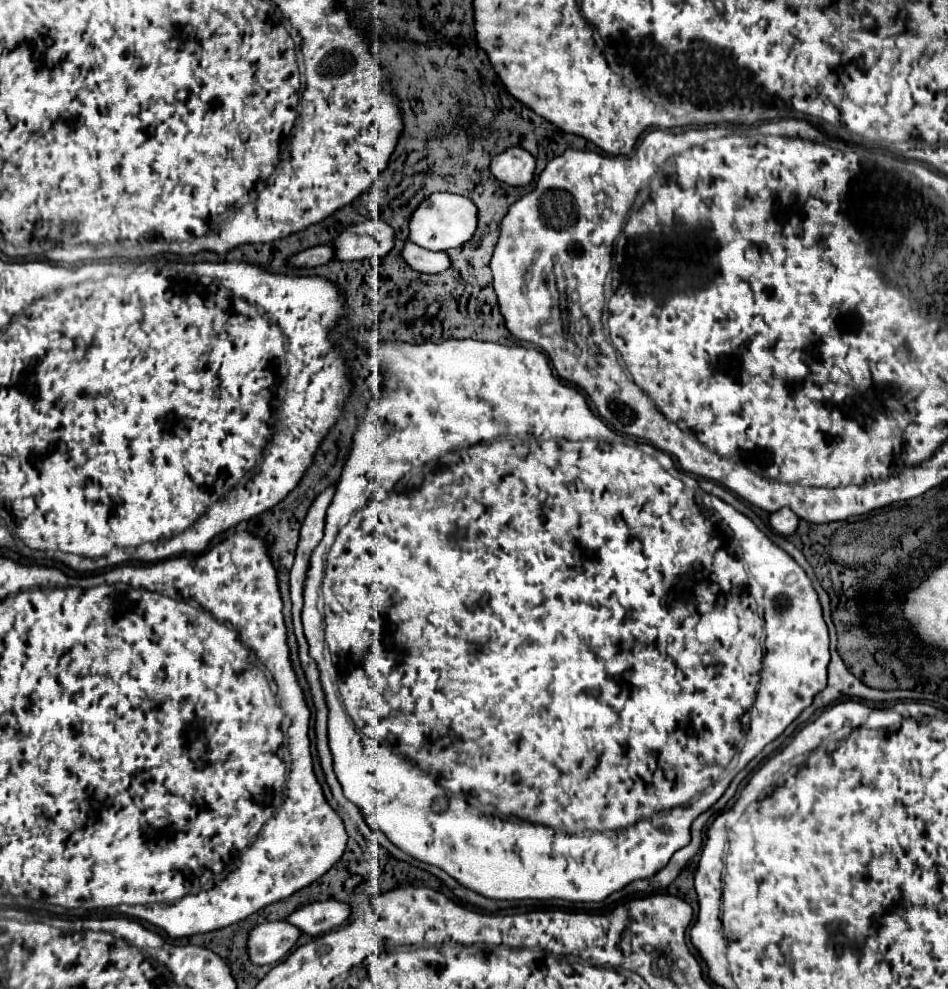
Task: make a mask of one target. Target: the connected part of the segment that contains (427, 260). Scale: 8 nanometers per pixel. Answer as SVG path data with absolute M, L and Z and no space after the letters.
M405 241L401 257L413 271L419 271L419 273L441 273L449 267L447 253L427 251L419 245L413 245L411 241Z

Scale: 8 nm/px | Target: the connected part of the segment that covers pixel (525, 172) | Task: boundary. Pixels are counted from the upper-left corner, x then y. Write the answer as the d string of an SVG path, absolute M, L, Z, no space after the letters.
M509 147L497 157L493 157L489 169L497 177L497 181L521 187L531 183L535 171L535 159L521 147Z

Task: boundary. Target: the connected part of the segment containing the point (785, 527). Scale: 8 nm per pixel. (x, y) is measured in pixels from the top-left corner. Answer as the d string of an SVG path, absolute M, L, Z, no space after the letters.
M783 507L783 509L779 509L779 511L769 515L769 525L773 527L773 531L777 531L781 535L795 533L797 523L799 523L799 517L791 509L787 509L787 507Z

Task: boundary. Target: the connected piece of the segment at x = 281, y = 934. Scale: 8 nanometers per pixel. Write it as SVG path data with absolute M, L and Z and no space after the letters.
M287 921L253 927L247 941L249 961L253 961L255 965L273 965L275 961L281 961L293 949L299 935L301 931Z

